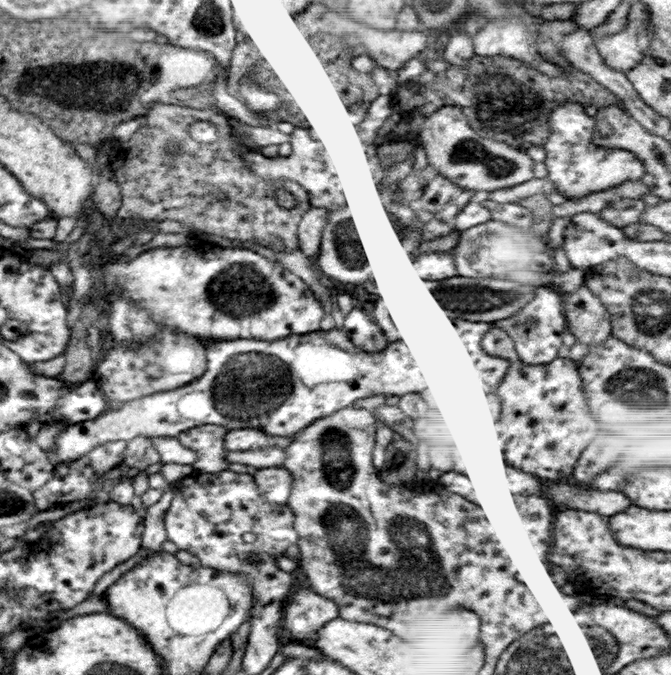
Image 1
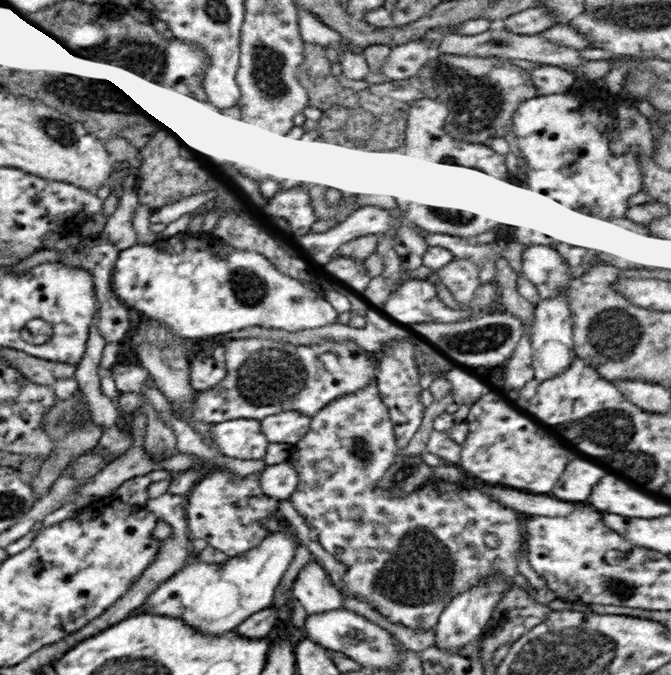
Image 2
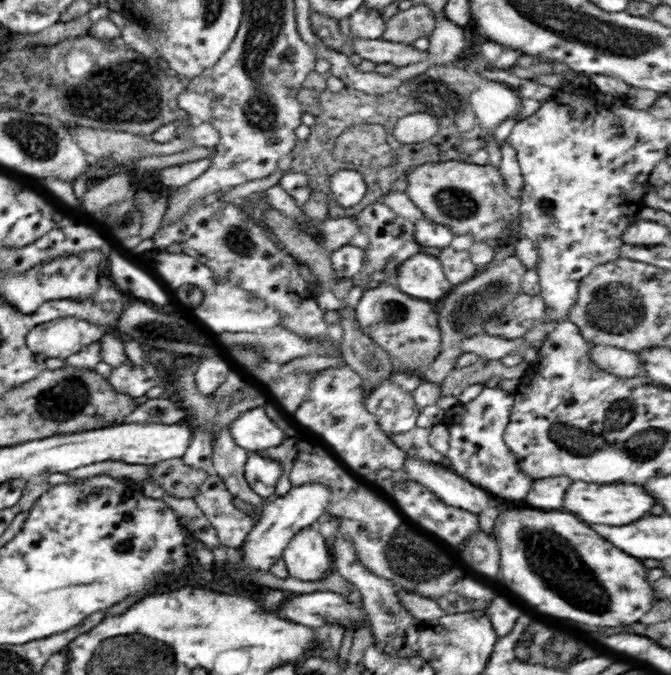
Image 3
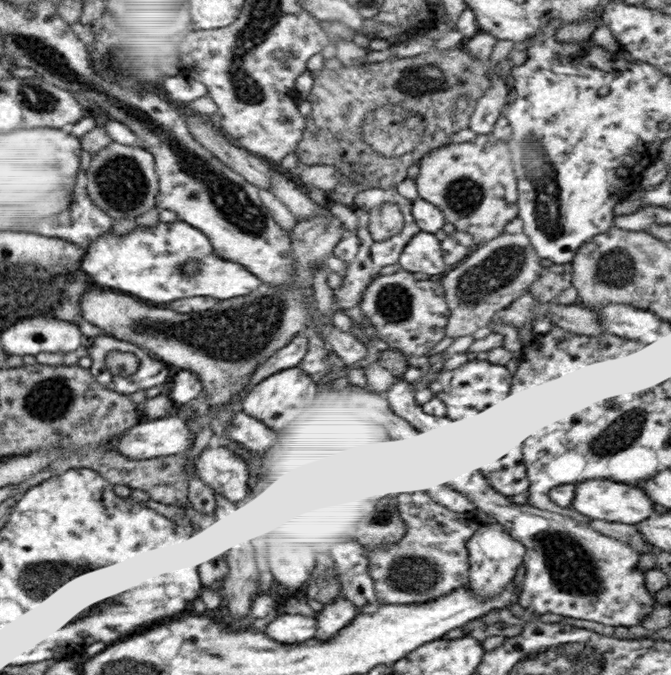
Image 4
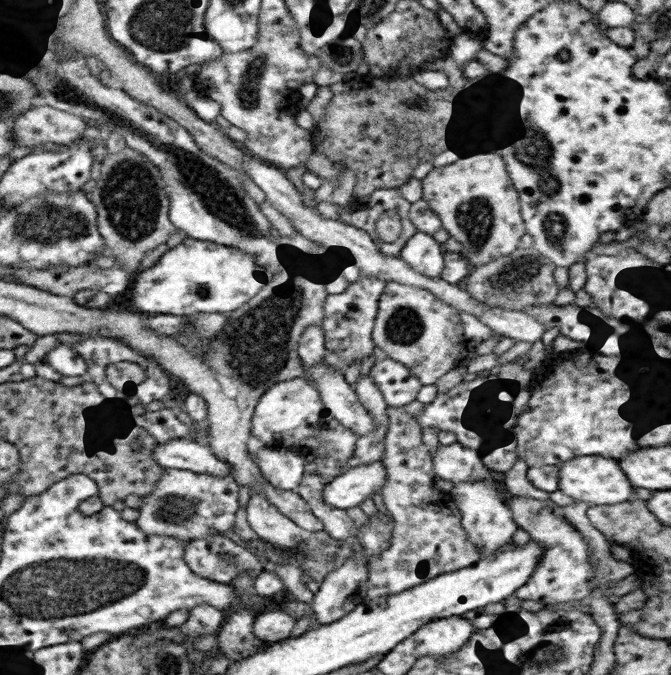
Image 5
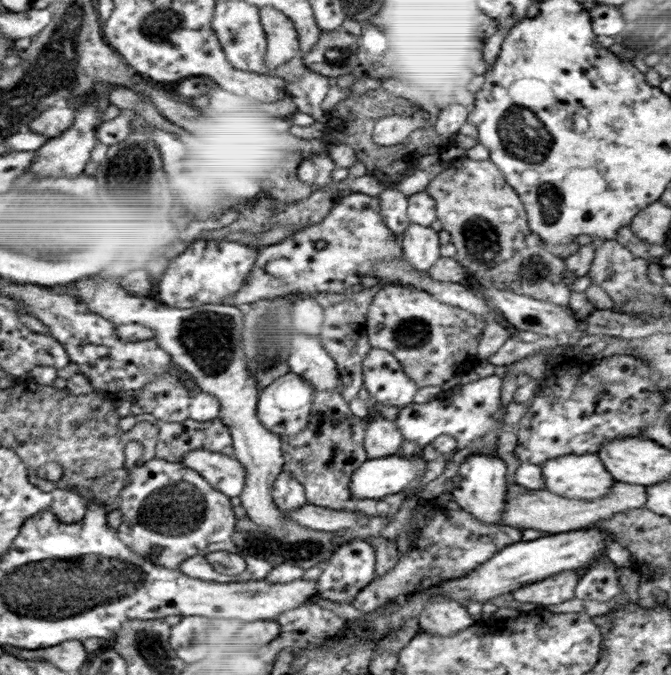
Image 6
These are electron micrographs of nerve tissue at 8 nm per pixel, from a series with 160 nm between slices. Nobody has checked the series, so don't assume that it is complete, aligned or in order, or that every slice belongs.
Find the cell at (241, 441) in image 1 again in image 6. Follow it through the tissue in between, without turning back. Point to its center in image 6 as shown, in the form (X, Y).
(285, 407)

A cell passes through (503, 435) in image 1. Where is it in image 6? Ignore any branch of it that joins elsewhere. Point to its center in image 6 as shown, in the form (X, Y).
(466, 412)

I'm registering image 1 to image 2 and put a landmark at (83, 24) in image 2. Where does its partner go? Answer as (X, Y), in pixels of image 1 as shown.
(73, 41)

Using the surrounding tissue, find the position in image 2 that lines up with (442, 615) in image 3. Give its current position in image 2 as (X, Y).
(432, 637)

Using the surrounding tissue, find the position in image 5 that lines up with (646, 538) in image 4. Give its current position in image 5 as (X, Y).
(639, 522)

